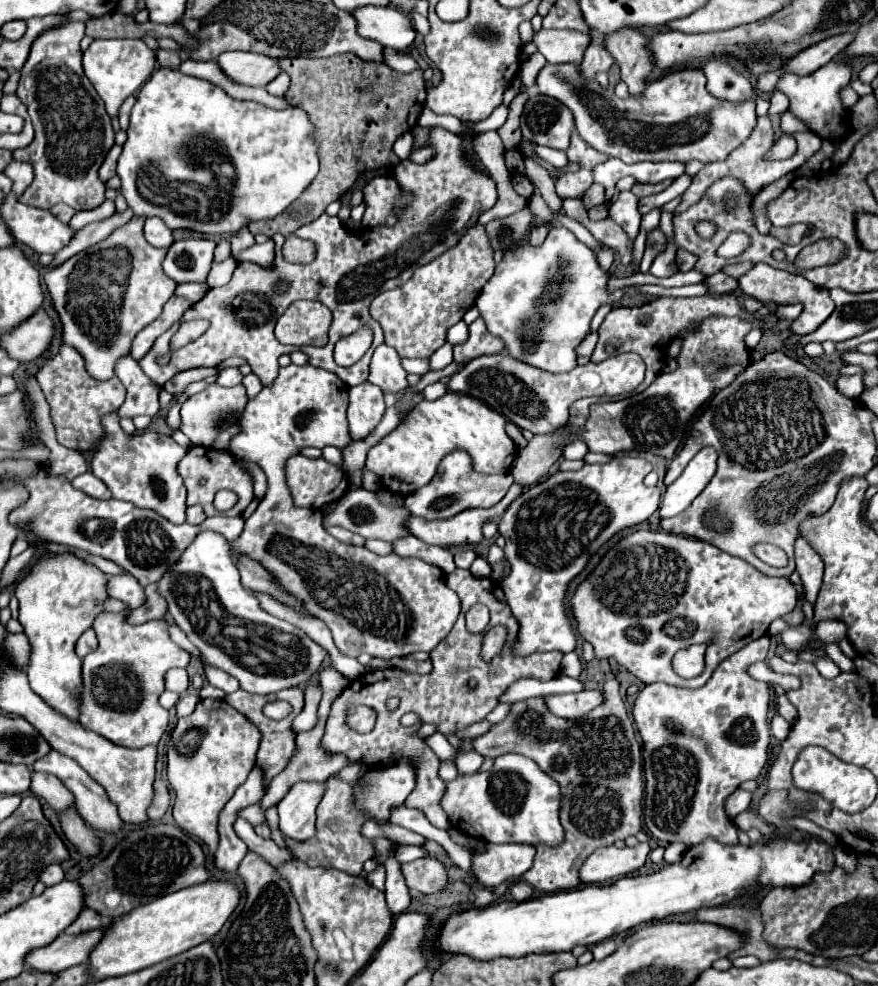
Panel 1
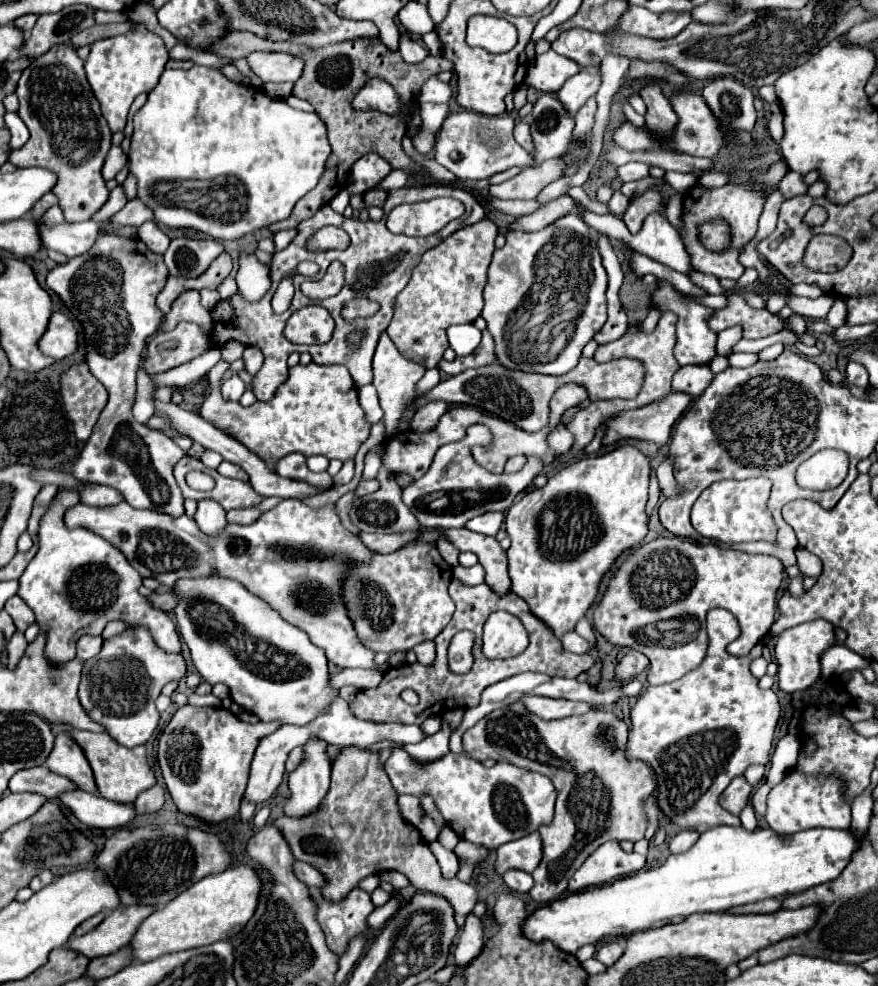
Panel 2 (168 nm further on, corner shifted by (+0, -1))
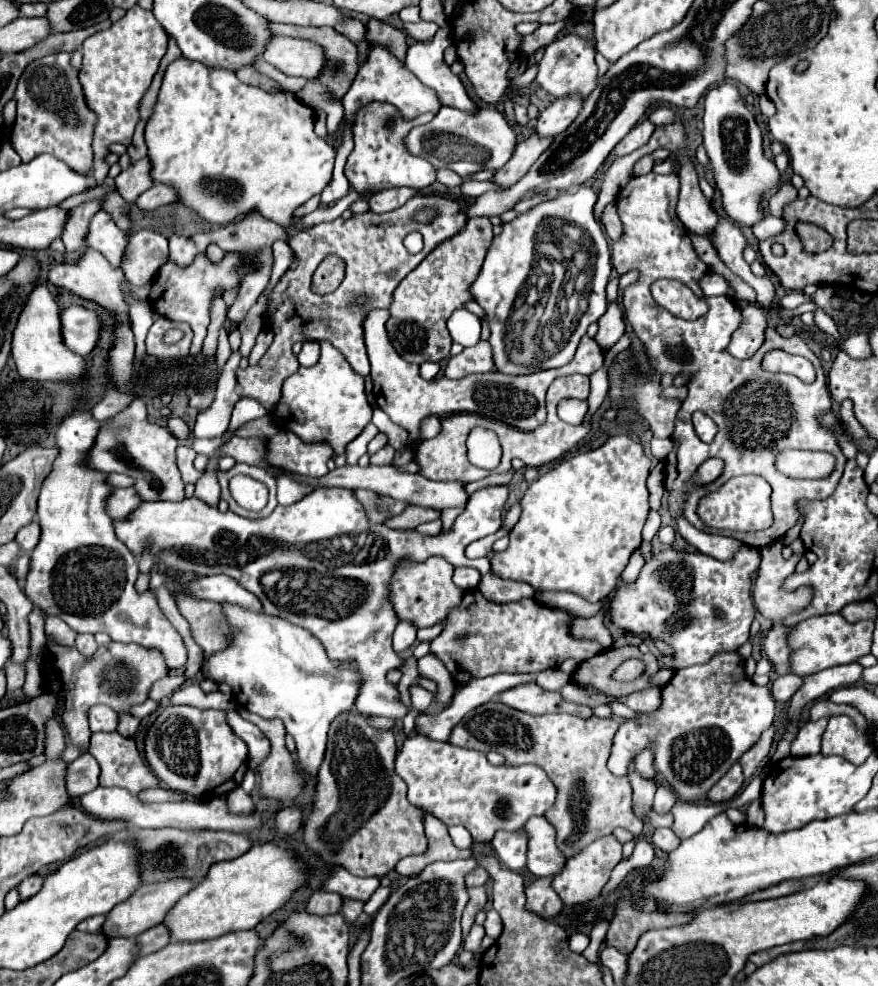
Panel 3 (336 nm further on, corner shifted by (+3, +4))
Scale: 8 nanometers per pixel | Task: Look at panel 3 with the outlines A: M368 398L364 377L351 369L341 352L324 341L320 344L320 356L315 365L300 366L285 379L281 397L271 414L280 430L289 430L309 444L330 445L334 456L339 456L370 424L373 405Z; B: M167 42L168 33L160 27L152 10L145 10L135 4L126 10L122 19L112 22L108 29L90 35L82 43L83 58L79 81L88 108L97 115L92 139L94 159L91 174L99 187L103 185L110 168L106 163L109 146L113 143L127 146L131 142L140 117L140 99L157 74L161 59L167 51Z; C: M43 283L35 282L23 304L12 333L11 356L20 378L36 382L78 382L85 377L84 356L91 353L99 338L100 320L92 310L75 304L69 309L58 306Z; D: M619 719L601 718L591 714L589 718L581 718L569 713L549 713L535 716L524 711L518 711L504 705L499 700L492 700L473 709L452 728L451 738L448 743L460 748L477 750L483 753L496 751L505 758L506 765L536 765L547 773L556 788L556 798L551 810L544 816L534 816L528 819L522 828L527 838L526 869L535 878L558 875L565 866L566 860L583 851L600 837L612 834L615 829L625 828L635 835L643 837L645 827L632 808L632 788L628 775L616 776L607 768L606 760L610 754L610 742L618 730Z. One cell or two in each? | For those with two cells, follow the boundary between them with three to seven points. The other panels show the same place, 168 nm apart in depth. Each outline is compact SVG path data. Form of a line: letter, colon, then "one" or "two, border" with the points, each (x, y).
A: one
B: one
C: two, border (61, 307), (59, 310), (59, 329), (62, 341), (68, 348), (83, 356)
D: two, border (544, 816), (554, 829), (555, 843), (559, 852), (566, 859)

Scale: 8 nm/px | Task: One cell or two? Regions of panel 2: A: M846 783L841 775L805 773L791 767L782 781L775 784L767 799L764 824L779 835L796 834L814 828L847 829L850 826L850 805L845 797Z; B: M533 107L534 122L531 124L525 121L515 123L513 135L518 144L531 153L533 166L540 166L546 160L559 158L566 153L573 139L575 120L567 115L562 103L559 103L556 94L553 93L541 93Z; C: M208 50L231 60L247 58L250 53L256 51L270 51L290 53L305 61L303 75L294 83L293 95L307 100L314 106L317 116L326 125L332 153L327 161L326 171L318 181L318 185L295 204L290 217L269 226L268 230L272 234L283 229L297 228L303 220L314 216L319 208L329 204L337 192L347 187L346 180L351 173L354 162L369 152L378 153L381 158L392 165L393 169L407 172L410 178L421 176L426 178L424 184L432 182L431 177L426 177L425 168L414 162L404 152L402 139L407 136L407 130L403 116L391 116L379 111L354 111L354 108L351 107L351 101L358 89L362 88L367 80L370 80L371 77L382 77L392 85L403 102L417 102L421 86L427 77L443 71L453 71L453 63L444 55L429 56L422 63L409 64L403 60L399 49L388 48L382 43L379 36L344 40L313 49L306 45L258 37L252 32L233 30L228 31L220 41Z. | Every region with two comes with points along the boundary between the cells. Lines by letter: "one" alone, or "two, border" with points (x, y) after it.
A: one
B: two, border (530, 124), (531, 139), (531, 153)
C: one

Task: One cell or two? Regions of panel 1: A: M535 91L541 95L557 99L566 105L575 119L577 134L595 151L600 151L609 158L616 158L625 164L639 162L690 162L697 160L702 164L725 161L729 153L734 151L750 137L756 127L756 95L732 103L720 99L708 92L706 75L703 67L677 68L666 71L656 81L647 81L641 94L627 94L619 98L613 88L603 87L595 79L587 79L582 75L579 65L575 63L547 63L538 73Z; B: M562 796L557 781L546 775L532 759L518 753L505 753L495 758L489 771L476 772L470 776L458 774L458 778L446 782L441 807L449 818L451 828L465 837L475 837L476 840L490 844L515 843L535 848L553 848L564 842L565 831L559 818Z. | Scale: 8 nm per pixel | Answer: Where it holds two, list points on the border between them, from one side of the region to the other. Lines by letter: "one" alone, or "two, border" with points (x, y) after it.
A: one
B: one

